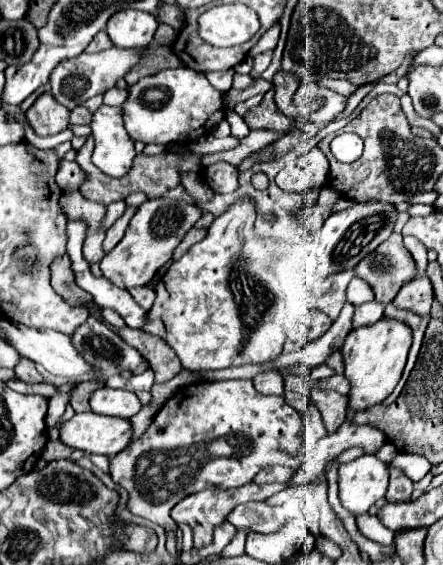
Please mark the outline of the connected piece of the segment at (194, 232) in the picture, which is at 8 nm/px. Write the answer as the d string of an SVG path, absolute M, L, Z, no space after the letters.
M192 228L192 230L184 236L184 240L178 244L178 248L174 250L174 260L178 260L180 256L184 256L184 254L188 252L188 248L194 246L196 242L200 242L204 236L206 236L206 228L202 228L202 230L200 230L200 228Z

